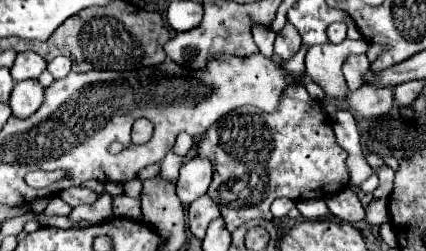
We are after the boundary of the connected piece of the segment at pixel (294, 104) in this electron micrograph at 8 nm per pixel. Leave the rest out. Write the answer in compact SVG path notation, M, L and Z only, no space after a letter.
M289 87L277 113L265 113L261 109L245 107L235 109L229 117L223 117L215 125L209 127L205 137L201 137L197 147L199 157L207 157L213 163L213 201L217 201L221 209L221 217L225 219L227 229L233 233L247 221L267 219L271 221L271 203L277 197L289 197L293 201L299 199L325 199L331 193L337 193L349 187L349 169L345 165L347 151L335 143L335 135L329 123L327 113L321 103L311 99L305 87Z

